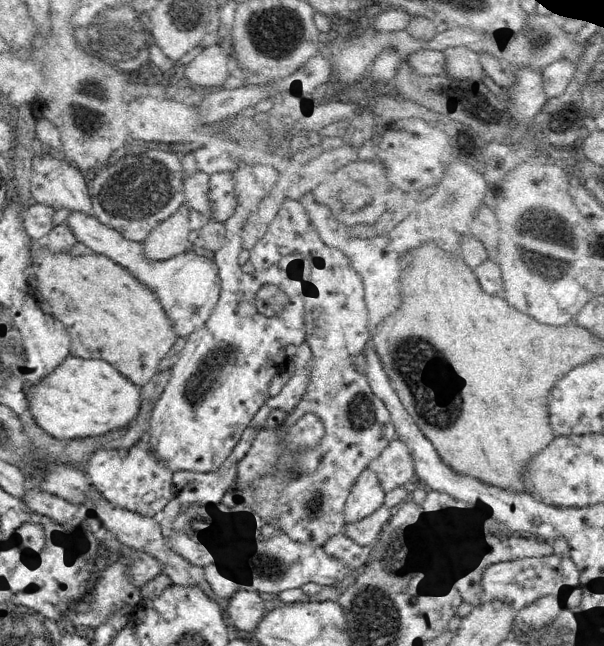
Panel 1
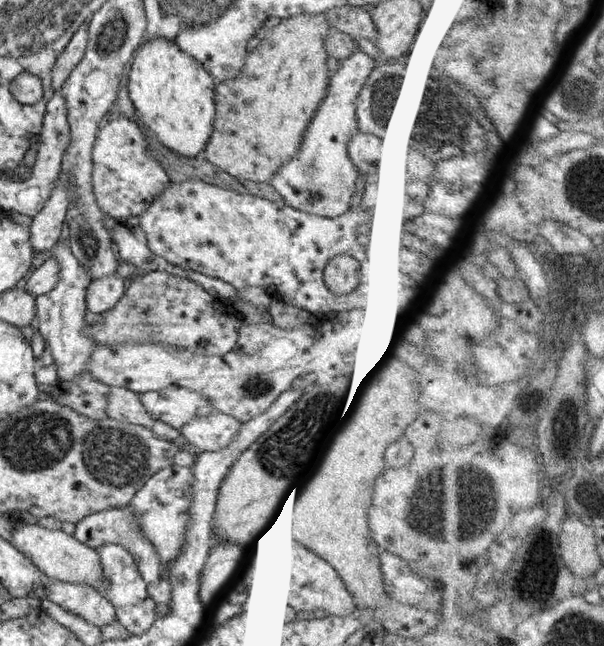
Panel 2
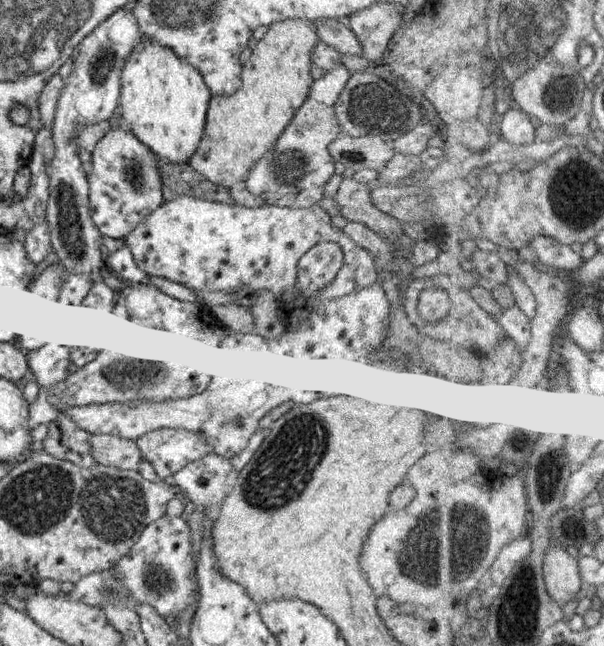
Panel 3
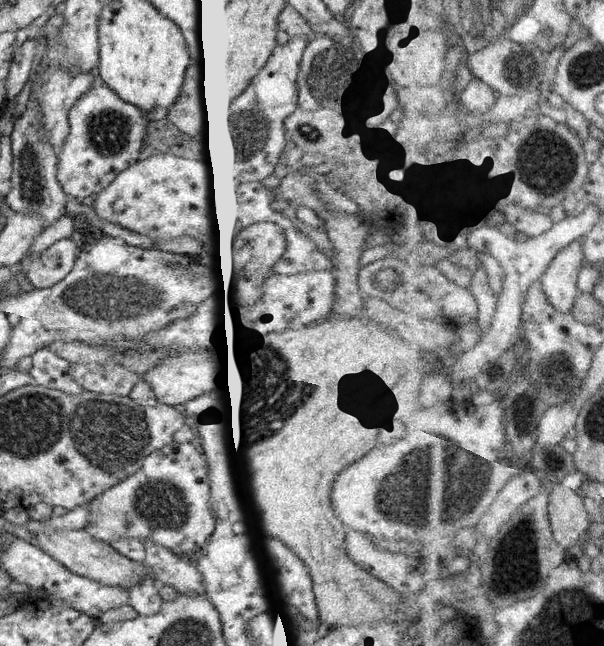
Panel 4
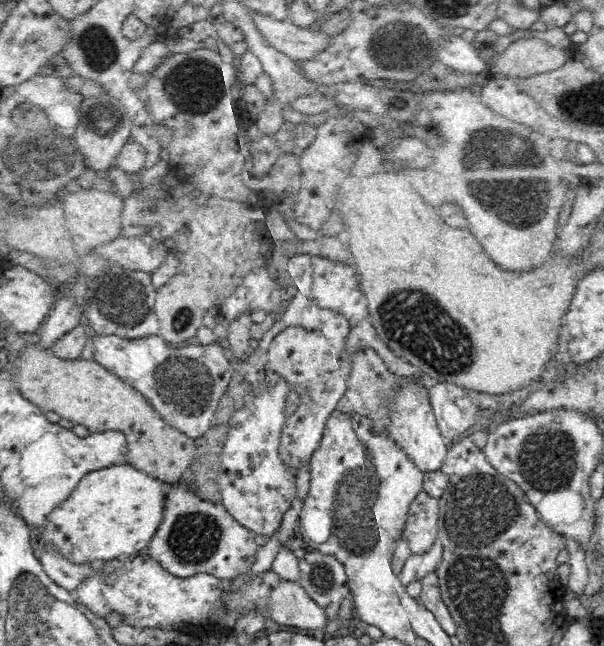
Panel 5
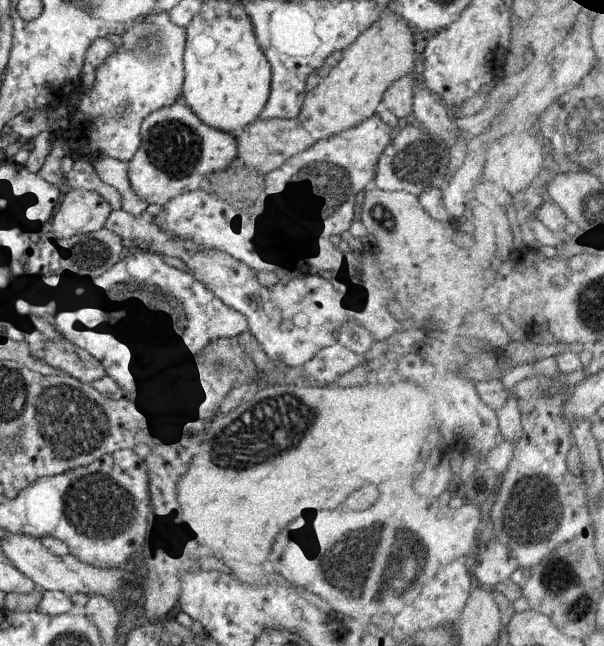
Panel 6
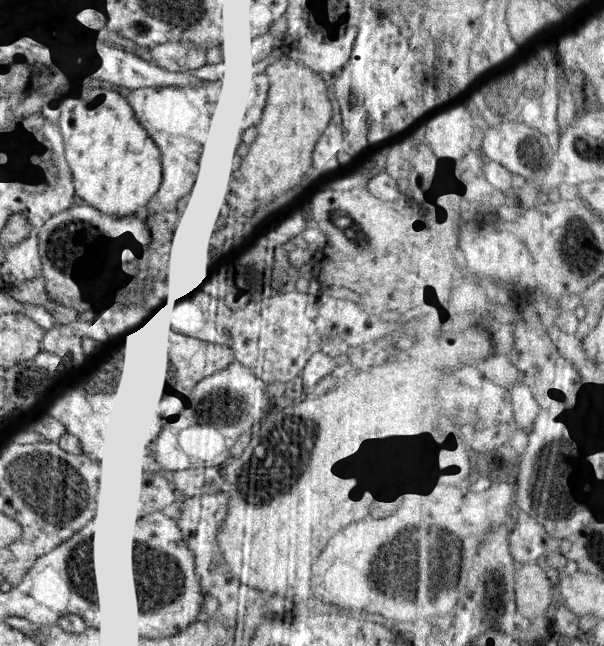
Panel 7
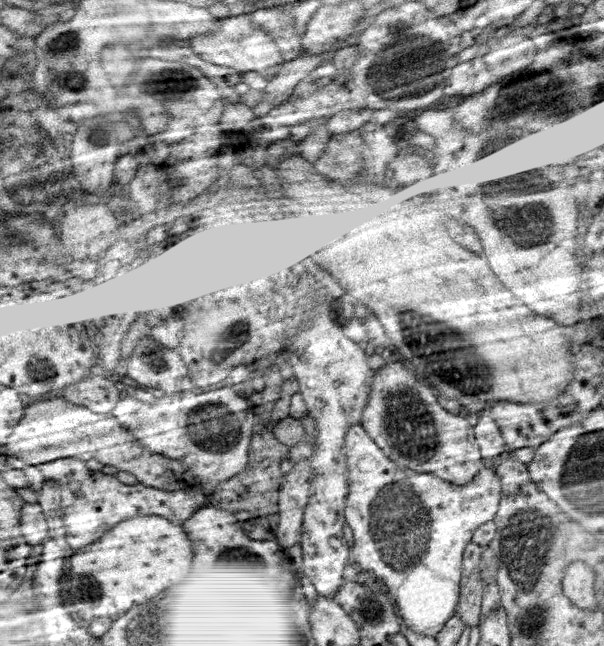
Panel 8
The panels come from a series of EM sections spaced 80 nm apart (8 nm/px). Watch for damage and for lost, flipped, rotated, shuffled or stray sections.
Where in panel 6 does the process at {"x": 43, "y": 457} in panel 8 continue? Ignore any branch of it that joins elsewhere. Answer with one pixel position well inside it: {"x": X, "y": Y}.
{"x": 354, "y": 91}

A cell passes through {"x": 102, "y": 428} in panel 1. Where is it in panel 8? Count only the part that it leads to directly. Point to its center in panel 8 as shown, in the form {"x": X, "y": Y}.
{"x": 145, "y": 554}

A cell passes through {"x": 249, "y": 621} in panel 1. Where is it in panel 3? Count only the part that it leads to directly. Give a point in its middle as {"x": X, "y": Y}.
{"x": 9, "y": 361}

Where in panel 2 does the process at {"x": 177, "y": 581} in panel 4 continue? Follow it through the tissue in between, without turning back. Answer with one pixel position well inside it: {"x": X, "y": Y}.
{"x": 118, "y": 527}

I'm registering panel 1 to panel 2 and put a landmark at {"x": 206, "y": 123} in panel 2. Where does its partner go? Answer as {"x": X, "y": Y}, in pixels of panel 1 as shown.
{"x": 110, "y": 375}

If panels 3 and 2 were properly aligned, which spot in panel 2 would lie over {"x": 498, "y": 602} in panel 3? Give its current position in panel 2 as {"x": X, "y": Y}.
{"x": 512, "y": 568}

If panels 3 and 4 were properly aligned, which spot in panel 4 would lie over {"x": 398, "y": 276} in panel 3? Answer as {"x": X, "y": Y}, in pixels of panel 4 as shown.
{"x": 350, "y": 257}

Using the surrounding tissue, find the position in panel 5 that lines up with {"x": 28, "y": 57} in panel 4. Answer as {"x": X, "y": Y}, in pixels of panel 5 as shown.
{"x": 125, "y": 623}

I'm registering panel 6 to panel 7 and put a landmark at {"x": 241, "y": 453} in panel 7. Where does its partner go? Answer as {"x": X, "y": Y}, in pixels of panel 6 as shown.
{"x": 228, "y": 414}

